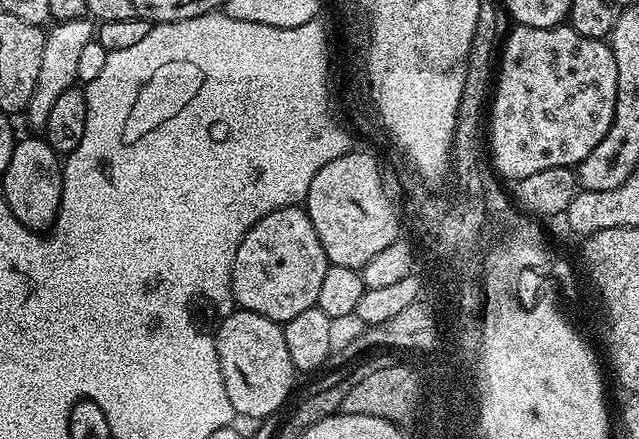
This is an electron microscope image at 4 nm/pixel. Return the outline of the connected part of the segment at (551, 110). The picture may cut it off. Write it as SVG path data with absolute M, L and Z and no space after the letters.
M561 24L559 26L551 26L550 28L530 28L529 26L517 25L516 31L509 33L502 42L502 53L498 58L498 76L500 79L496 82L496 95L494 93L490 98L490 166L496 169L502 177L507 180L515 180L522 176L530 176L530 172L542 172L542 168L558 168L559 166L579 167L582 160L586 160L586 156L590 156L590 152L594 152L594 148L598 148L598 144L602 140L602 136L606 136L606 132L610 132L610 124L616 115L616 93L618 92L618 64L614 60L614 52L611 45L607 41L599 38L587 38L586 36L578 36L578 32L574 32L571 26Z

